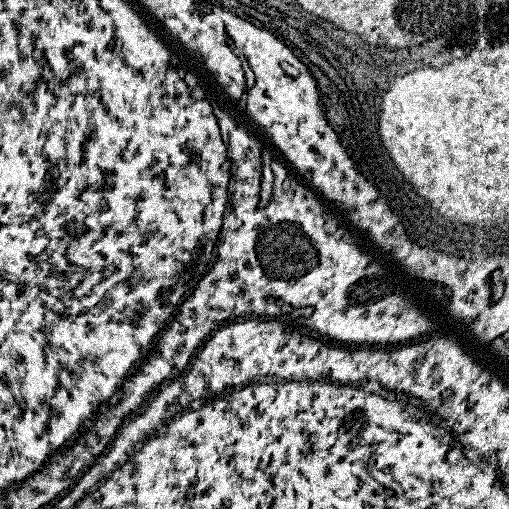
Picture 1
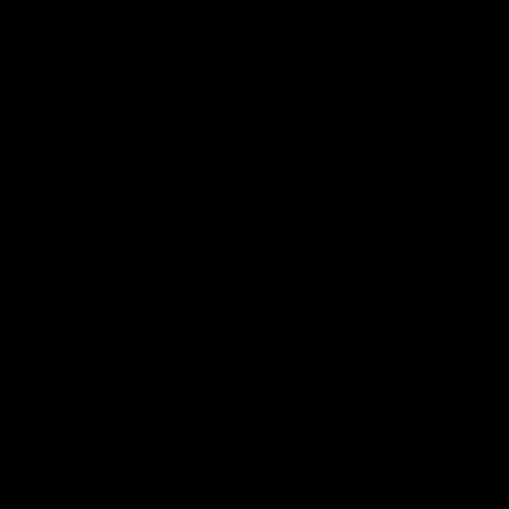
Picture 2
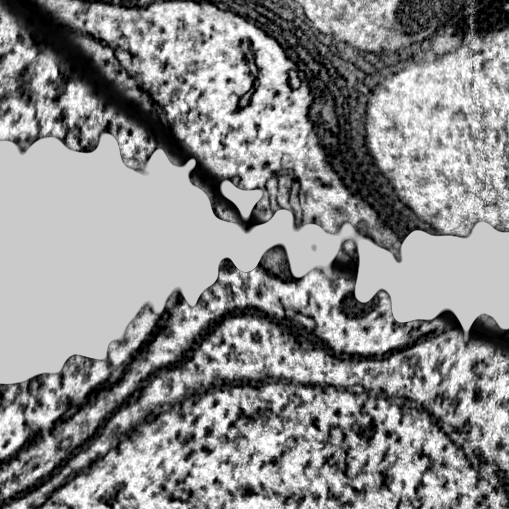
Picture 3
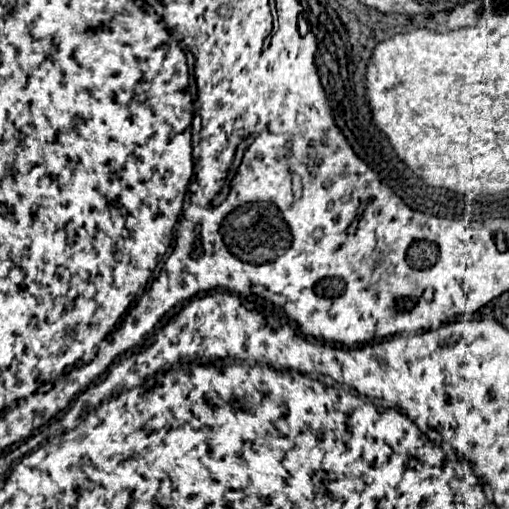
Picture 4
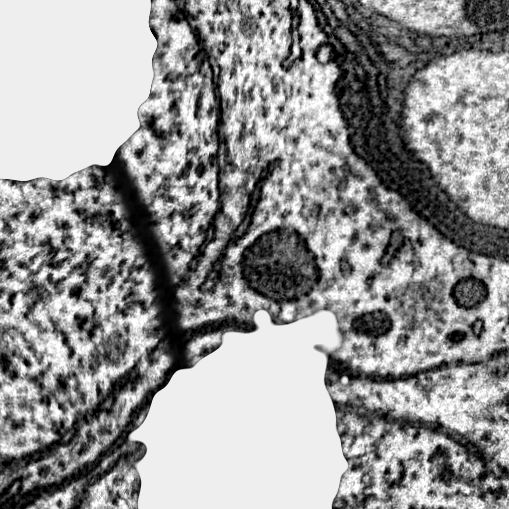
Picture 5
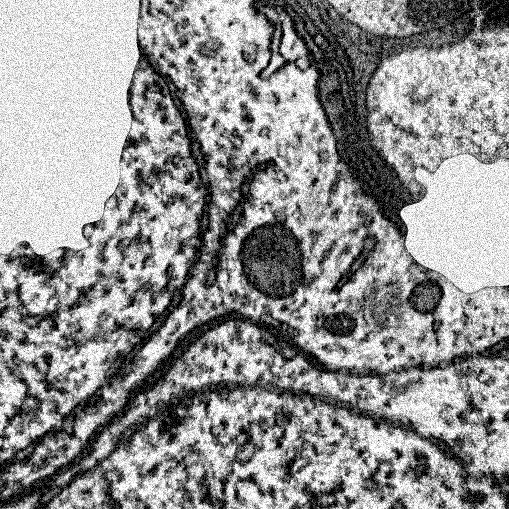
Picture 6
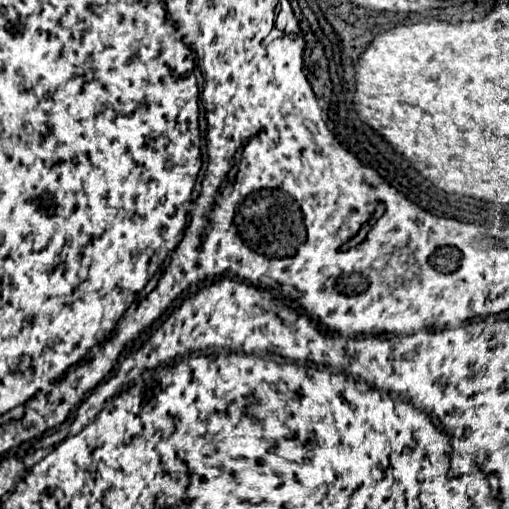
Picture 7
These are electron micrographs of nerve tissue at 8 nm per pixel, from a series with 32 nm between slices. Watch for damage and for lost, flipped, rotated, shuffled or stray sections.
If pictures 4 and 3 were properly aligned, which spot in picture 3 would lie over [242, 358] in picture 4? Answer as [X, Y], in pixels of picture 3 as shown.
[277, 377]

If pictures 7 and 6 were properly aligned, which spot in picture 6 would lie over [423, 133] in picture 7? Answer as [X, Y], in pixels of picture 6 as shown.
[414, 158]

